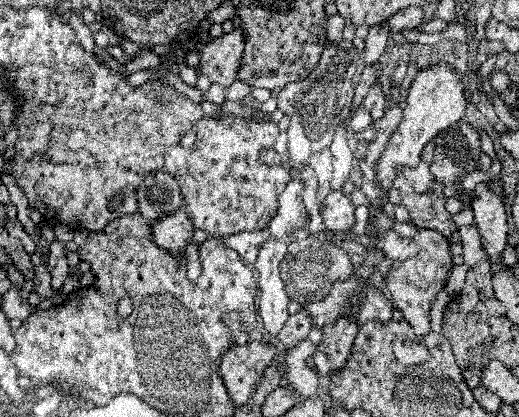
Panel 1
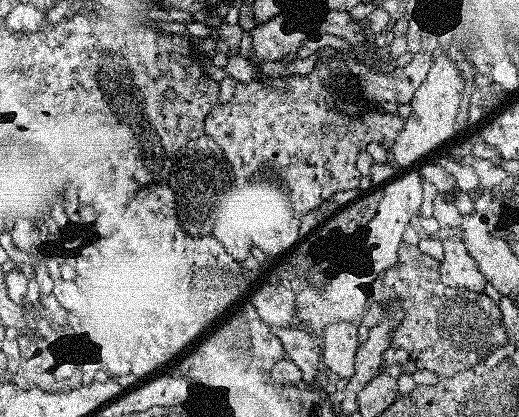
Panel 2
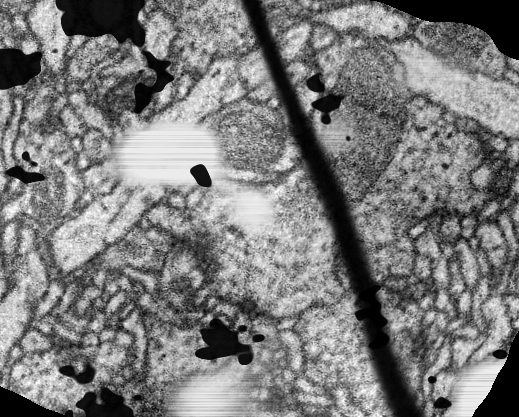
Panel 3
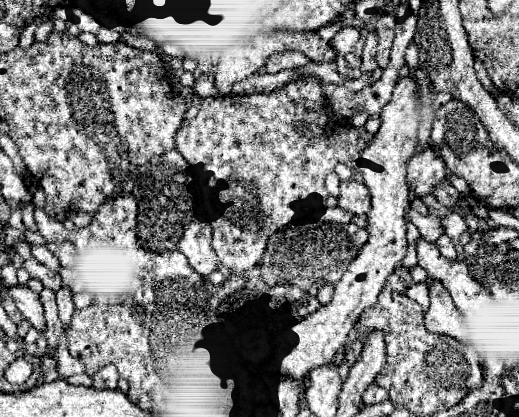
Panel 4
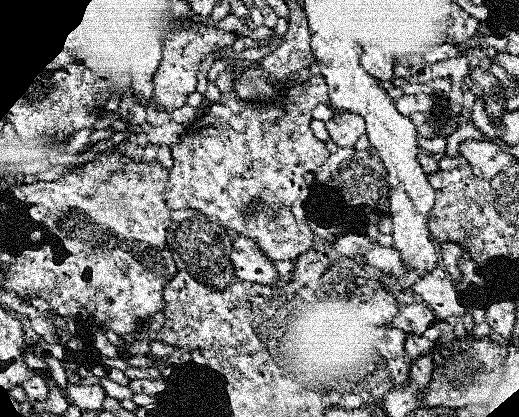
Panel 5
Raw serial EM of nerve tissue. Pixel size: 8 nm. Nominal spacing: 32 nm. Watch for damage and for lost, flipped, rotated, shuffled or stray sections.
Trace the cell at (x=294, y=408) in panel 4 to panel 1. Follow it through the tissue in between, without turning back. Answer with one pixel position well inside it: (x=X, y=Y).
(x=282, y=400)

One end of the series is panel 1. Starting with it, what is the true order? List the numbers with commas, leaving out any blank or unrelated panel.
1, 3, 5, 2, 4

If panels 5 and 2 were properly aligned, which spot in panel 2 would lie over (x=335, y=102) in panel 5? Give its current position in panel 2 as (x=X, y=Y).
(x=397, y=153)

